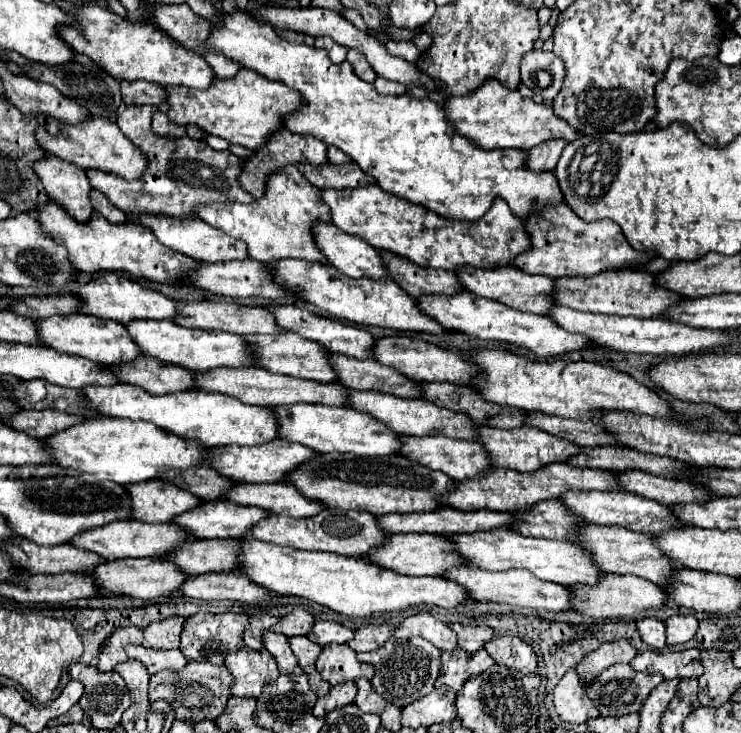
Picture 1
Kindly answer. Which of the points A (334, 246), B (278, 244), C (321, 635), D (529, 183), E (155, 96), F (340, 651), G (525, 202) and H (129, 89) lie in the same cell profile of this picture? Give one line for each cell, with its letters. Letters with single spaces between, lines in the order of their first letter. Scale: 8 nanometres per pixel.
A
B
C
D G
E H
F

